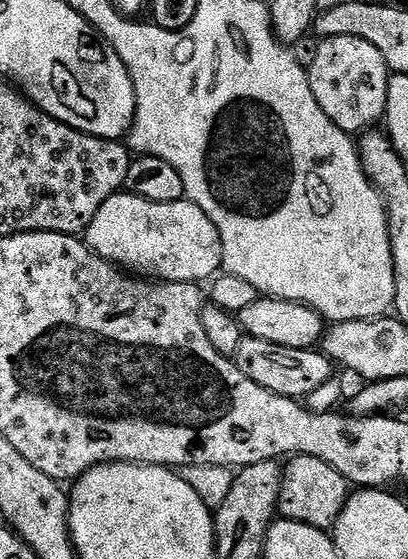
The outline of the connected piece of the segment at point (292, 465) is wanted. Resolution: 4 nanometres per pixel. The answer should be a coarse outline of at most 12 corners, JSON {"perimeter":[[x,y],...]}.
{"perimeter":[[316,456],[291,457],[278,513],[330,532],[350,483]]}

